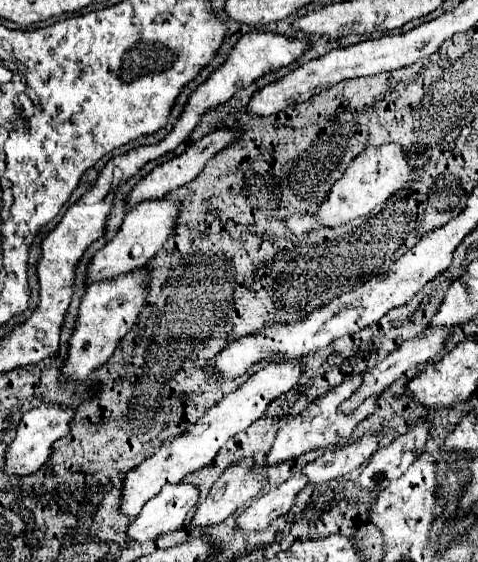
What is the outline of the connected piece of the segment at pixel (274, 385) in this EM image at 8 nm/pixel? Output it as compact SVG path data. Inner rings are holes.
M291 363L265 365L257 373L253 373L245 385L241 385L237 391L229 393L217 405L213 405L201 419L197 419L197 423L189 425L183 433L169 437L157 453L153 453L151 457L141 461L135 469L131 469L129 473L123 475L123 491L121 491L121 505L119 505L121 515L125 515L129 519L137 519L143 505L147 503L147 499L155 497L163 489L163 485L167 485L167 483L177 485L183 481L185 475L209 465L213 461L213 457L217 455L217 451L235 433L243 431L255 419L259 419L259 415L263 415L263 411L267 409L267 403L271 403L271 399L277 399L279 395L283 395L291 387L295 387L299 373L301 373L301 365L291 365Z

